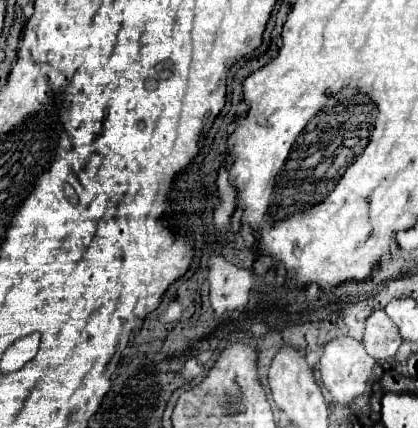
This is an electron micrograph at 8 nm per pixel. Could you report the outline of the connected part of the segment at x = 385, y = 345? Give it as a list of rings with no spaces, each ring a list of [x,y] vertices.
[[[376,310],[366,320],[362,344],[366,352],[376,360],[392,358],[402,344],[402,336],[398,332],[398,326],[388,318],[388,314],[384,310]]]

